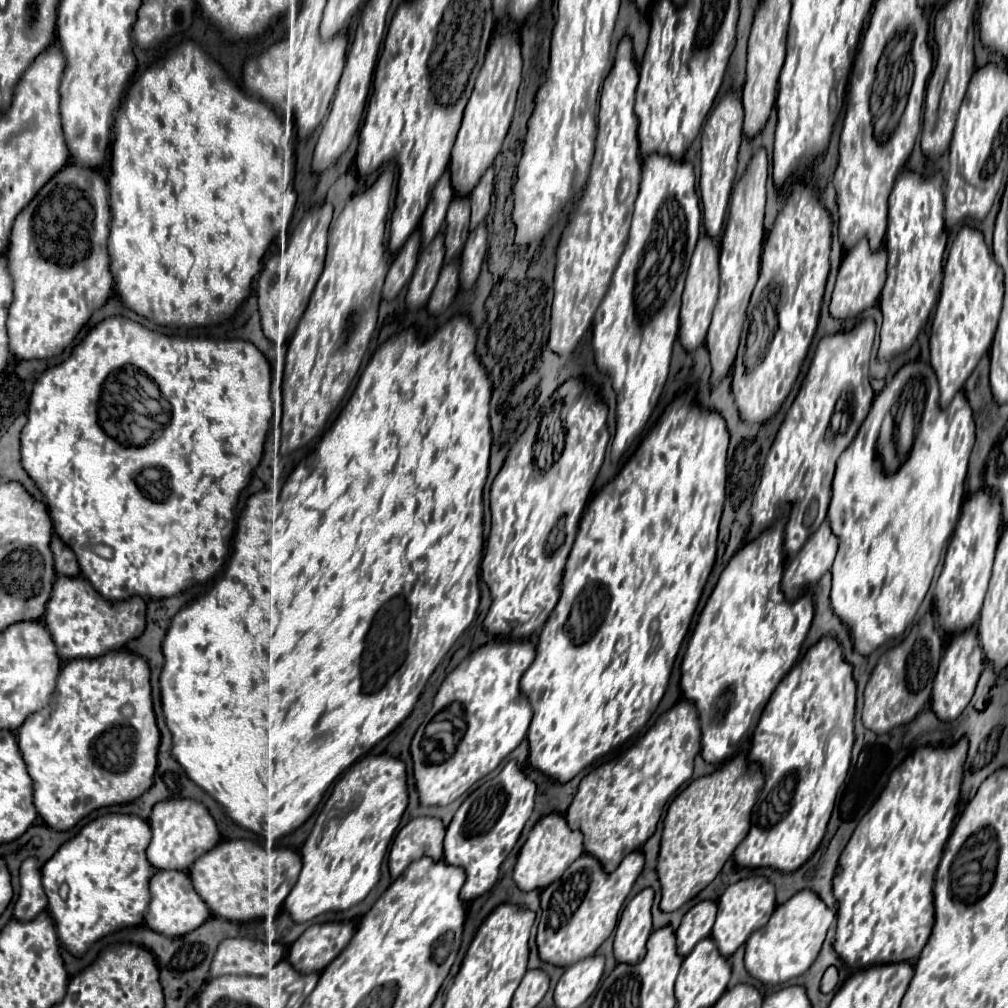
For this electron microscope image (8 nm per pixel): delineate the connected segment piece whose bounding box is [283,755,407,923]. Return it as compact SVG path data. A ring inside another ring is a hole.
M367 755L361 761L357 761L349 771L345 771L345 775L335 783L333 793L323 805L323 811L317 817L317 823L301 849L303 869L295 887L291 889L289 897L283 904L284 910L293 917L295 923L307 923L327 911L347 911L369 895L369 891L377 885L381 877L381 863L385 851L401 823L405 807L407 807L405 765L399 759L393 759L391 755L379 757Z

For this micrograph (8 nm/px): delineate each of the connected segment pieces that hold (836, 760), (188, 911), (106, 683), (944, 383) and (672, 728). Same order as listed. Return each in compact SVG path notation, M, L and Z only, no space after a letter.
M823 637L809 647L805 657L775 689L753 733L755 745L751 743L749 759L759 763L765 775L765 787L773 787L781 777L795 773L797 789L793 793L793 809L789 809L785 823L777 823L777 829L749 831L733 853L737 867L771 867L781 873L793 873L817 851L851 761L855 695L851 665L845 661L843 649L833 637Z
M157 871L151 877L151 903L145 915L145 925L165 937L183 937L193 929L201 927L209 919L209 909L203 899L195 893L191 879L183 871Z
M121 649L93 661L77 659L65 663L57 679L57 689L51 695L51 705L33 713L19 727L17 745L33 779L33 805L41 821L53 831L73 829L95 809L135 801L153 785L159 747L147 661Z
M963 227L959 231L957 239L953 241L953 247L951 247L947 263L945 263L941 297L939 297L939 303L937 303L935 317L933 317L931 341L929 341L931 367L933 367L937 381L939 381L939 387L941 387L941 399L939 399L941 407L949 405L949 401L953 401L953 397L959 391L963 391L965 381L969 379L969 375L973 373L973 369L977 367L981 357L985 353L989 353L991 343L993 343L993 335L995 335L995 329L997 329L1001 305L1003 305L1003 269L995 263L993 255L989 253L981 231L971 229L971 227Z
M679 701L621 757L593 769L565 815L571 829L583 833L585 851L601 861L605 873L613 873L625 855L641 849L655 833L665 805L691 781L693 759L701 749L701 725L691 701Z

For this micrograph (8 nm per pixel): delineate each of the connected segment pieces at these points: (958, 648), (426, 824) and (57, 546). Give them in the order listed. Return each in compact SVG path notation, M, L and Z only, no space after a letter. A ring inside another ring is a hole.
M967 629L965 633L953 635L953 639L947 645L945 655L941 659L939 671L935 675L933 695L931 695L931 709L941 721L957 719L963 713L963 709L969 705L969 701L975 693L977 679L979 679L981 669L983 669L983 663L985 663L985 657L983 657L983 649L979 645L975 629Z
M417 817L409 821L395 837L389 853L389 871L397 879L413 861L431 857L433 861L443 859L443 837L445 827L441 819Z
M53 535L53 539L51 539L51 551L55 557L57 575L65 575L65 577L77 577L79 575L79 563L77 563L75 553L57 535Z

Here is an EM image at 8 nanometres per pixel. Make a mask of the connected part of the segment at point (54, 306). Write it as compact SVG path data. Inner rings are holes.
M69 163L61 169L17 215L11 231L7 251L9 273L13 277L15 297L9 307L9 349L17 359L51 359L61 355L77 337L81 327L89 321L95 309L101 309L113 293L113 277L109 273L109 191L107 183L97 171L83 169Z

